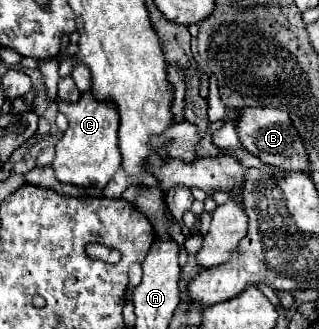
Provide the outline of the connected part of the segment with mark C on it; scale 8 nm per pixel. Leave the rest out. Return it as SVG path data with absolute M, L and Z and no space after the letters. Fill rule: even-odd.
M89 91L81 95L79 103L65 103L61 99L57 99L55 103L59 113L63 113L69 119L69 129L57 143L55 159L51 163L55 169L55 177L61 183L103 189L121 169L121 153L117 145L117 125L119 125L117 111L109 103L93 99Z

